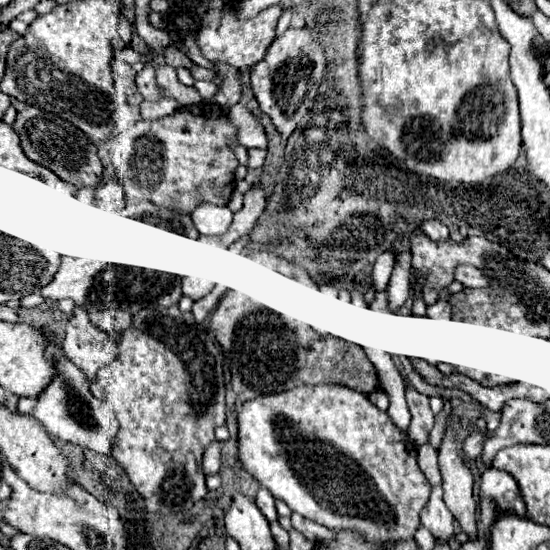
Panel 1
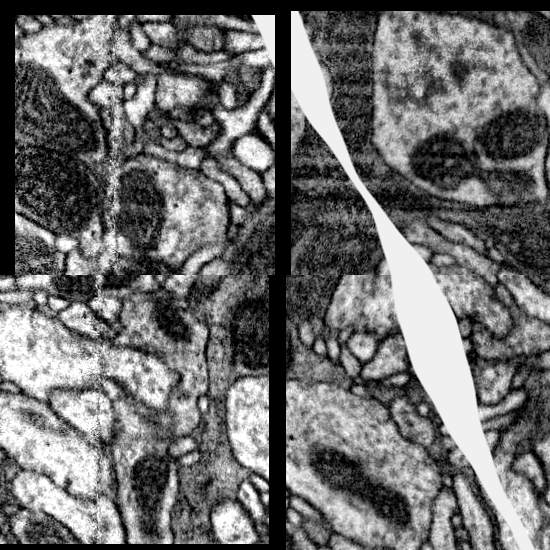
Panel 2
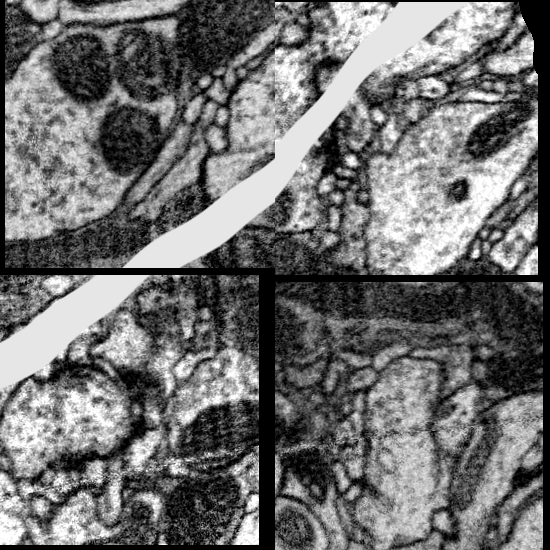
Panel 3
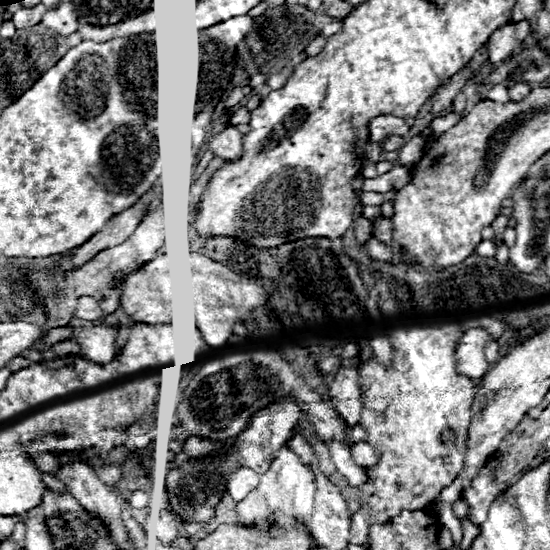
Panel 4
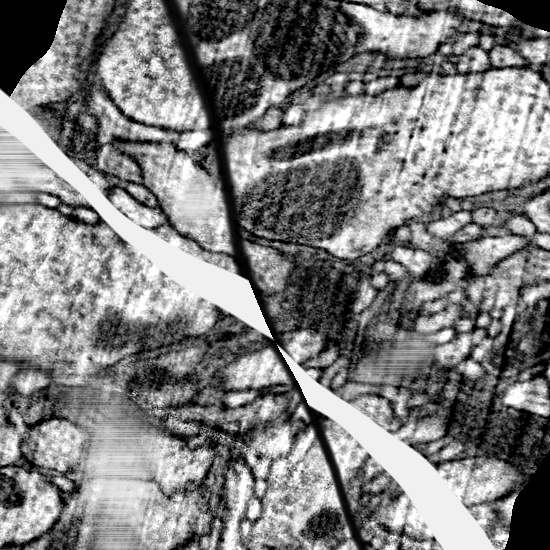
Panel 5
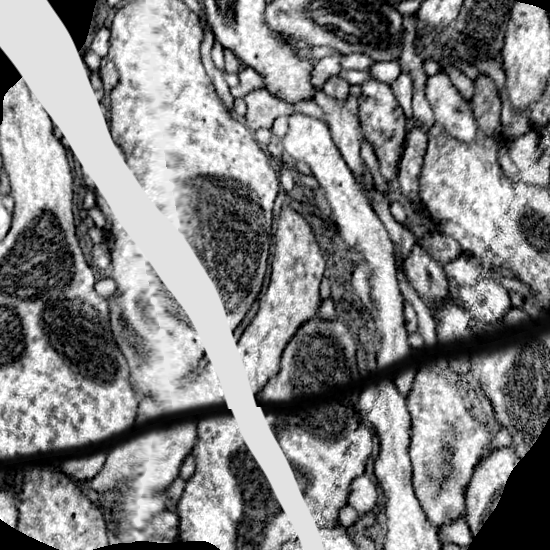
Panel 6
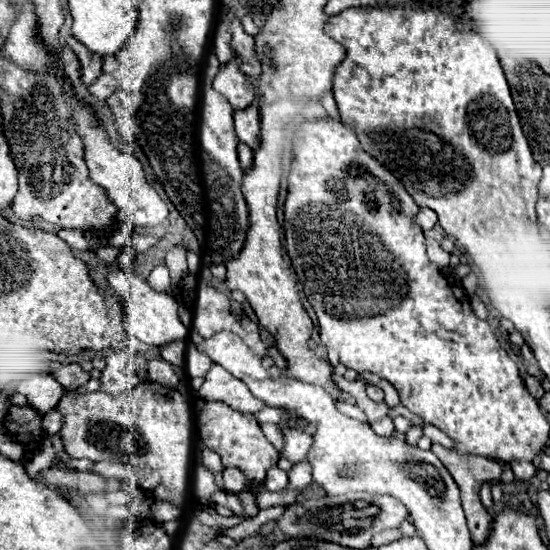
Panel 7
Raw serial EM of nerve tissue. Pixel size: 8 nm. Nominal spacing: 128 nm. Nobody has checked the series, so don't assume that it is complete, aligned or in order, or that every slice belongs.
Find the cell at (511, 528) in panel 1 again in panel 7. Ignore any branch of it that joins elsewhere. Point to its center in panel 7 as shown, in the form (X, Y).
(352, 228)

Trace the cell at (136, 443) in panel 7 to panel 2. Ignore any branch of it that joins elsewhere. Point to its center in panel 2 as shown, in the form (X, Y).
(39, 353)

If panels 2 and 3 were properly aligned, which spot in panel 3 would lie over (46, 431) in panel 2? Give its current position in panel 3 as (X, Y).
(474, 477)

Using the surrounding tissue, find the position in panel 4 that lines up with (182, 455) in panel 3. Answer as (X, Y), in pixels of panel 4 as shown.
(180, 424)

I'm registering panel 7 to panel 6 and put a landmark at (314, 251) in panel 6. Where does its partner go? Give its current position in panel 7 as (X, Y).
(255, 303)

